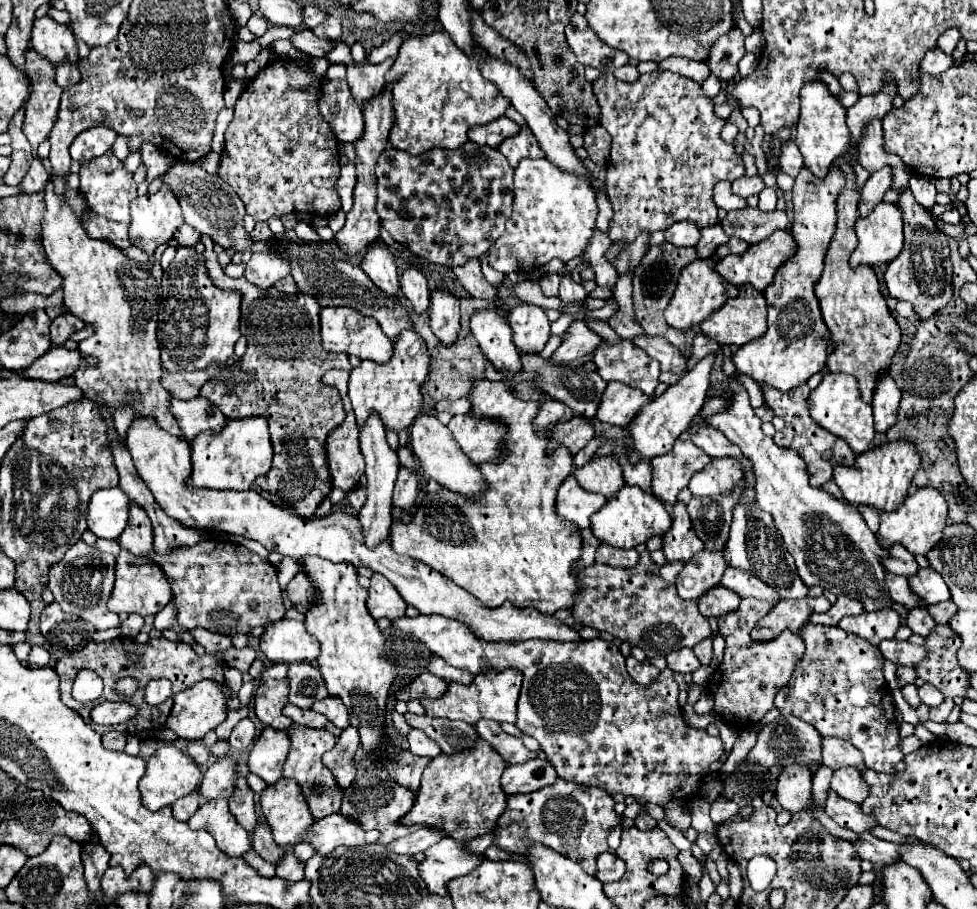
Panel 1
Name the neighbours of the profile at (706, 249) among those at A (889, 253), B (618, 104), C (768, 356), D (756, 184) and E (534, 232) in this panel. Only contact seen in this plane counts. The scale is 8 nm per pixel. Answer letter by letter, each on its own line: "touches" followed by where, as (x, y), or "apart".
A: apart
B: touches (709, 225)
C: apart
D: apart
E: apart

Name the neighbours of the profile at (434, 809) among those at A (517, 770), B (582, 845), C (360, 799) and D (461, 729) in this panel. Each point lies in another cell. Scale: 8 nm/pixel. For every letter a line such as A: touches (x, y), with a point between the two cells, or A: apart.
A: touches (501, 783)
B: touches (502, 813)
C: touches (408, 812)
D: touches (460, 750)

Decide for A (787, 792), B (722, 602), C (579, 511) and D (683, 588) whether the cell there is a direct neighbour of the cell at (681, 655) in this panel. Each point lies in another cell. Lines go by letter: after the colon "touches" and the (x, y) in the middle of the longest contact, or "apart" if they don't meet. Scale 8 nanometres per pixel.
A: apart
B: apart
C: apart
D: apart

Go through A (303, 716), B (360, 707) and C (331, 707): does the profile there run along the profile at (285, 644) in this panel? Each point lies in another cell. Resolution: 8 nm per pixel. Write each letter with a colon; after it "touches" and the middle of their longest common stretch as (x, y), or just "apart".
A: apart
B: touches (315, 638)
C: apart

